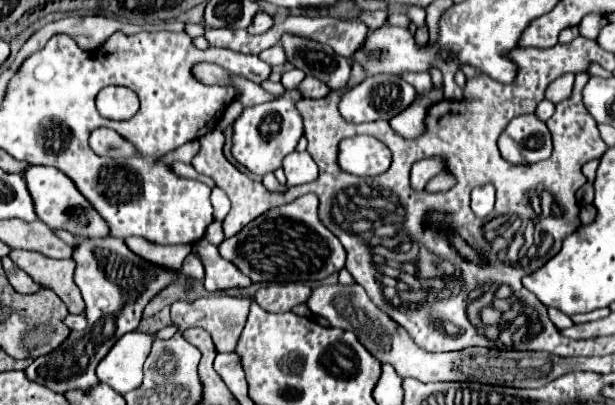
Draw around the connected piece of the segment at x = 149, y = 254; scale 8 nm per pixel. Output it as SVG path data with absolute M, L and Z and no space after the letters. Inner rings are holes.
M128 237L124 243L142 259L175 271L180 269L184 257L192 251L190 245L156 245L140 237Z

